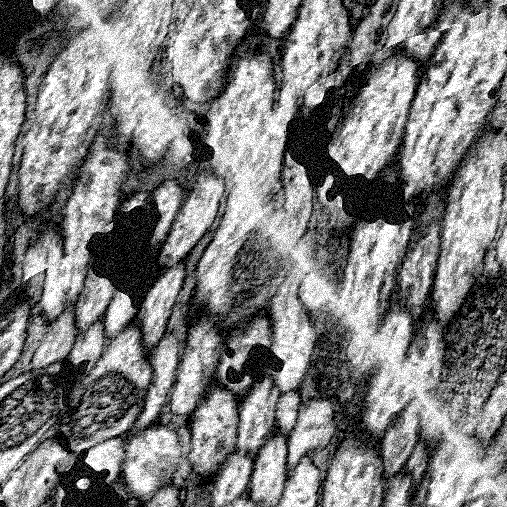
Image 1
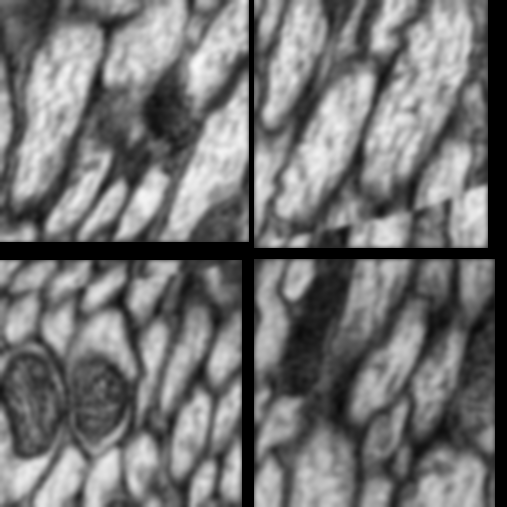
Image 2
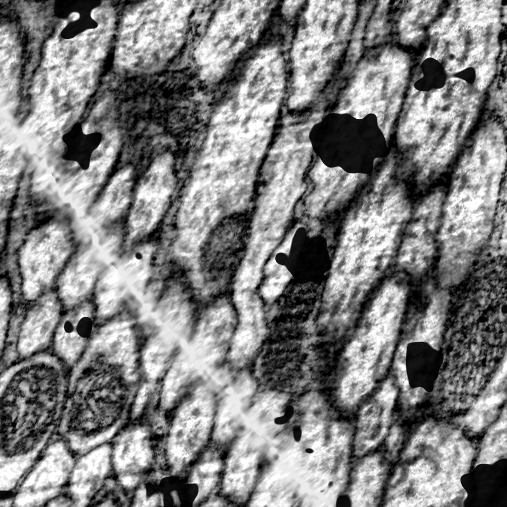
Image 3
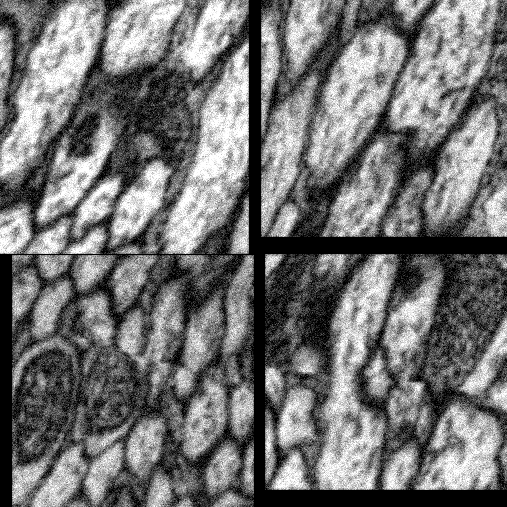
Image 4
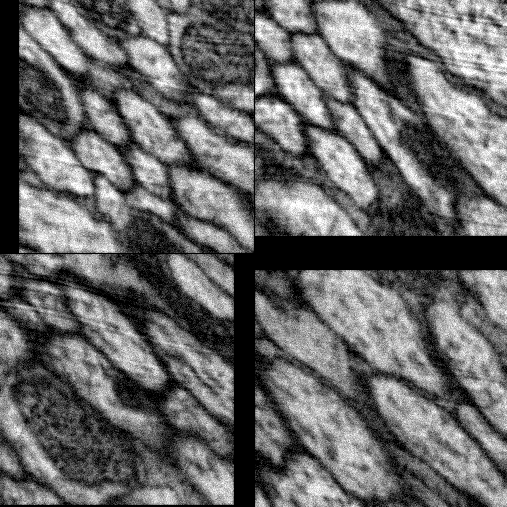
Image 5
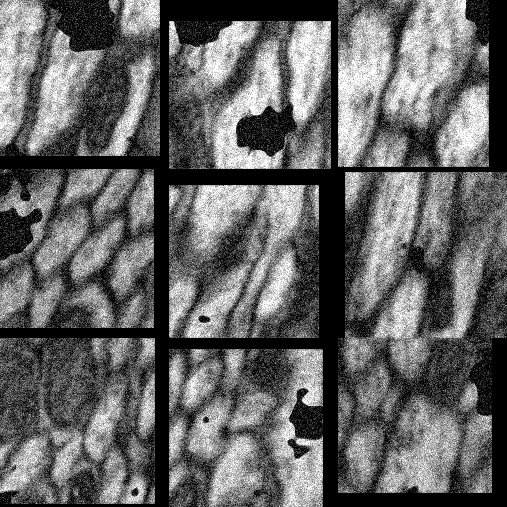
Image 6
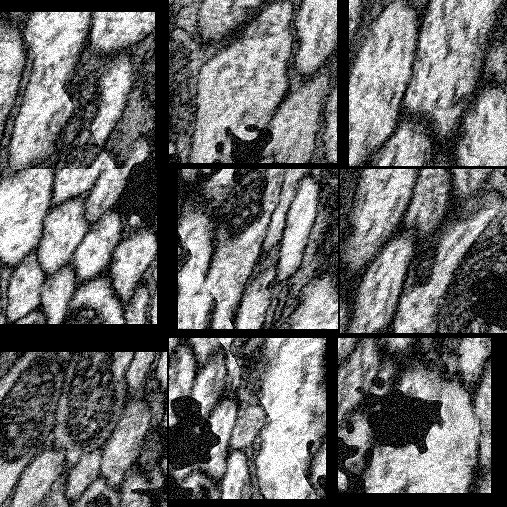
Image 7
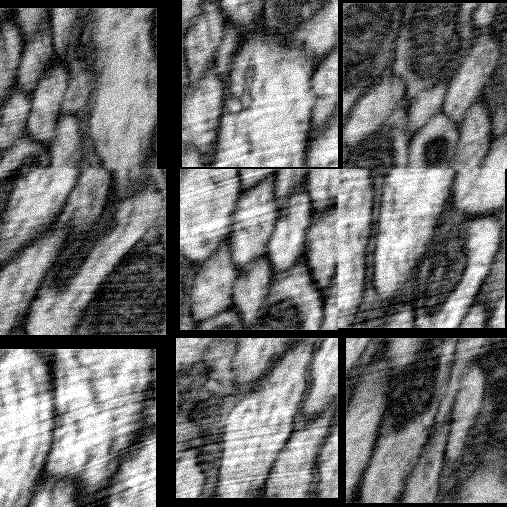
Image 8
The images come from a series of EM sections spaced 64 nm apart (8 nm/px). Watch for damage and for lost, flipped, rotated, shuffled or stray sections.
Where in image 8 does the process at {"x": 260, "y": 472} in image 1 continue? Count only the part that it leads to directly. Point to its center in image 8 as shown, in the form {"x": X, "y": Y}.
{"x": 54, "y": 82}

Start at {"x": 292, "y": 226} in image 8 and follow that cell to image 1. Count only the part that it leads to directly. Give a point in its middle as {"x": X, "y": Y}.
{"x": 125, "y": 303}

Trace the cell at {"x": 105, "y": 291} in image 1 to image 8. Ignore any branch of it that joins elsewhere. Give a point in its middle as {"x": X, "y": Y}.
{"x": 256, "y": 216}

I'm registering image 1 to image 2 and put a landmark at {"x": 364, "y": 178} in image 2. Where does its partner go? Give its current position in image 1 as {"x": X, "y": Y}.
{"x": 406, "y": 160}

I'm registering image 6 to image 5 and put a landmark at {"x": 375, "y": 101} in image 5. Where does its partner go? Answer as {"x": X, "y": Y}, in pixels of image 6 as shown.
{"x": 78, "y": 185}

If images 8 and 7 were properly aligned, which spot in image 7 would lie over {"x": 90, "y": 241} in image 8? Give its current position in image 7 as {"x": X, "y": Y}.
{"x": 439, "y": 235}

